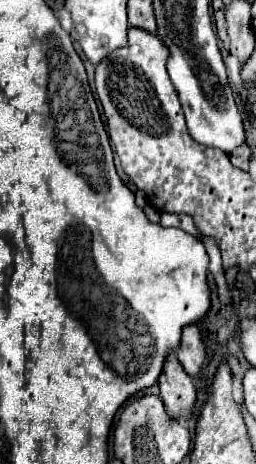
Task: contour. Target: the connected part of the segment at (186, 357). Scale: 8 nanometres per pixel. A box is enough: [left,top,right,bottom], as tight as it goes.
[176,325,208,377]

